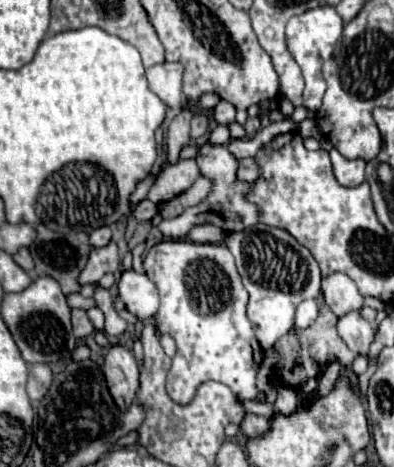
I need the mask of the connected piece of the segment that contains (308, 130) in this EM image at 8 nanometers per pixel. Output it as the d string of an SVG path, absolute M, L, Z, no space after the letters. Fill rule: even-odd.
M305 118L303 124L299 126L299 132L301 132L303 138L307 138L307 136L315 136L317 140L323 138L323 134L321 134L321 130L319 130L319 126L317 126L317 122L313 118Z

